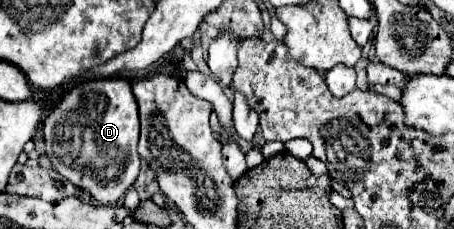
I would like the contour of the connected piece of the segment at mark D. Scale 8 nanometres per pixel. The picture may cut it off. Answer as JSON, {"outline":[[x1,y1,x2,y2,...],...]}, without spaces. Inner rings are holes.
{"outline":[[93,78,73,84,73,88,59,96,59,100,55,102,55,106,51,106,47,118,41,124,45,138,45,154,51,160,53,168,73,186,89,192,95,202,117,204,137,180,141,164,141,158,137,154,139,112,135,96,131,92,131,82,127,78]]}

